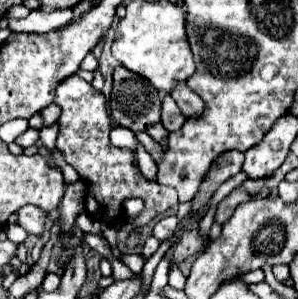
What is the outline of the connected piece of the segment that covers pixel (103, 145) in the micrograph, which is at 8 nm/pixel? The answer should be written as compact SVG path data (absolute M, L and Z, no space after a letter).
M78 74L68 76L56 88L54 102L62 108L58 118L60 132L56 140L56 148L66 154L66 162L76 168L80 178L88 184L86 190L86 210L98 210L98 220L118 220L124 216L122 202L126 198L142 198L146 202L144 210L132 218L134 224L142 226L150 222L156 214L166 212L170 206L178 206L178 194L174 188L148 182L140 170L134 166L132 152L126 148L116 148L110 144L110 118L106 110L106 100L102 92L96 92L86 80Z

